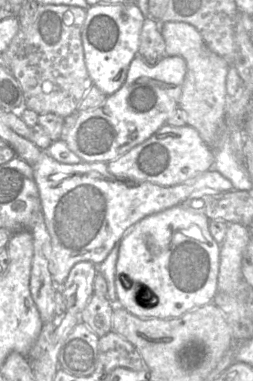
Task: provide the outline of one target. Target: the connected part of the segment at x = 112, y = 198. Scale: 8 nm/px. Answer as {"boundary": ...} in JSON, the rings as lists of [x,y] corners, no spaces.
{"boundary":[[[42,150],[37,162],[32,166],[38,186],[41,208],[50,234],[53,250],[53,281],[62,286],[72,267],[81,261],[101,264],[113,247],[141,219],[179,205],[191,194],[198,191],[227,192],[233,190],[232,183],[215,169],[210,169],[174,186],[161,186],[146,180],[120,177],[112,174],[104,162],[60,163]]]}

